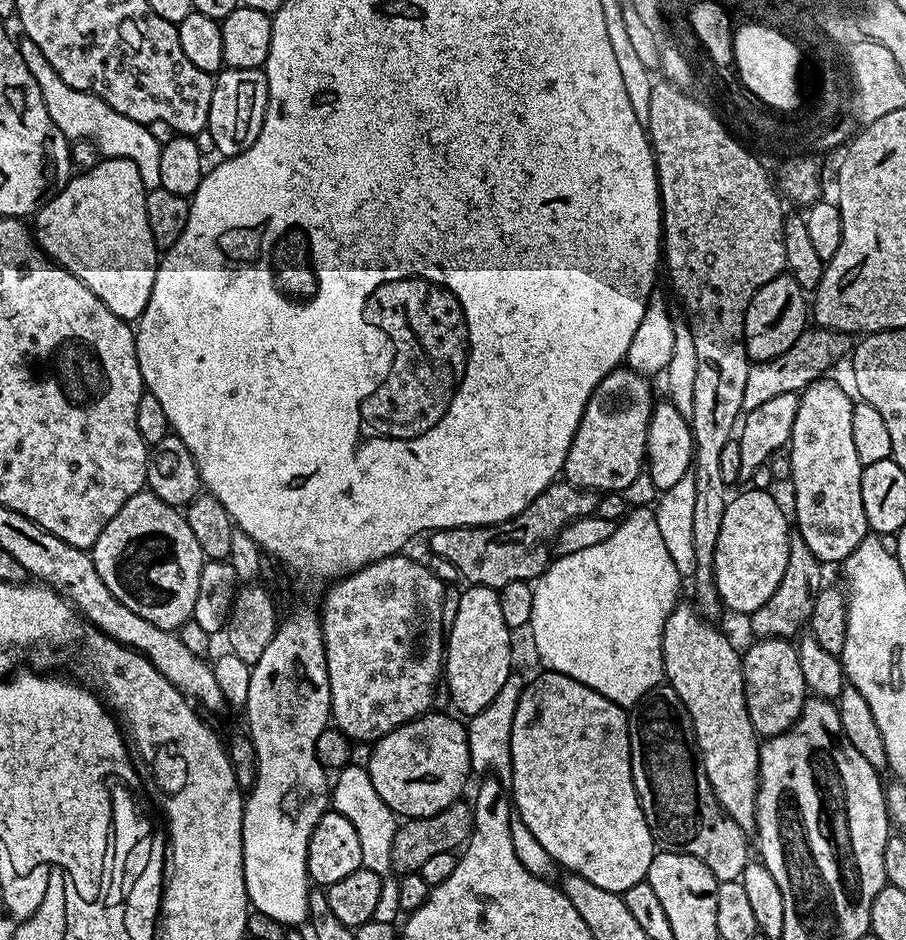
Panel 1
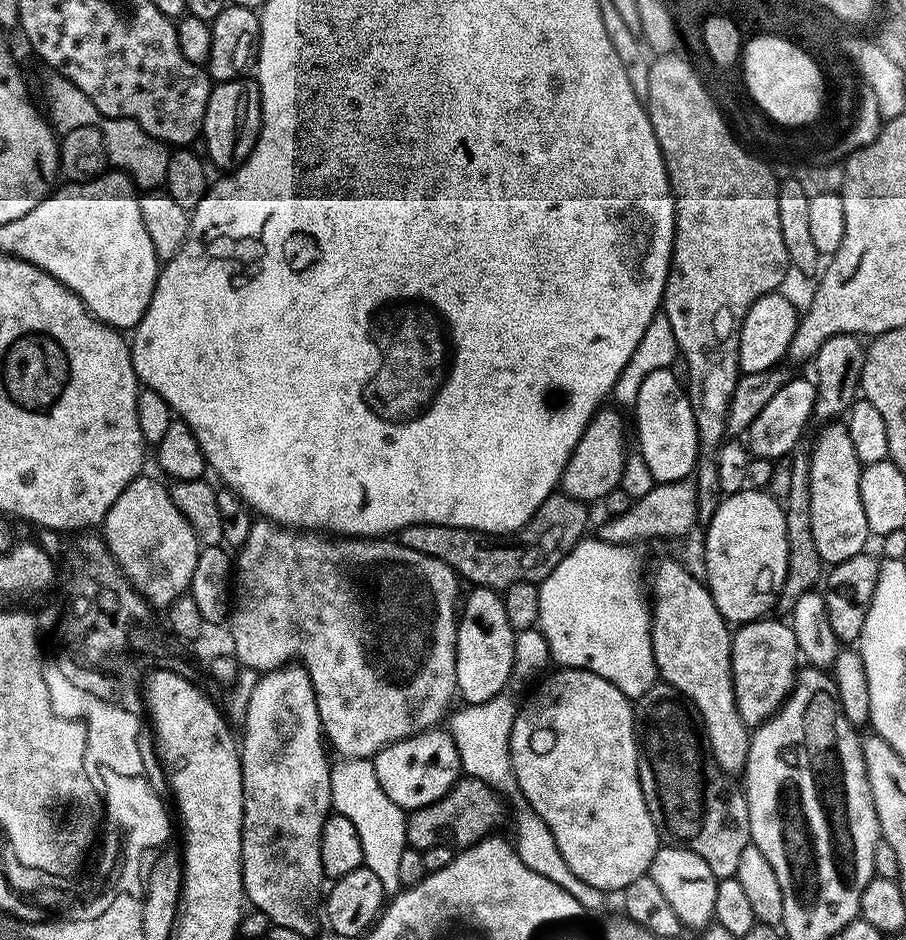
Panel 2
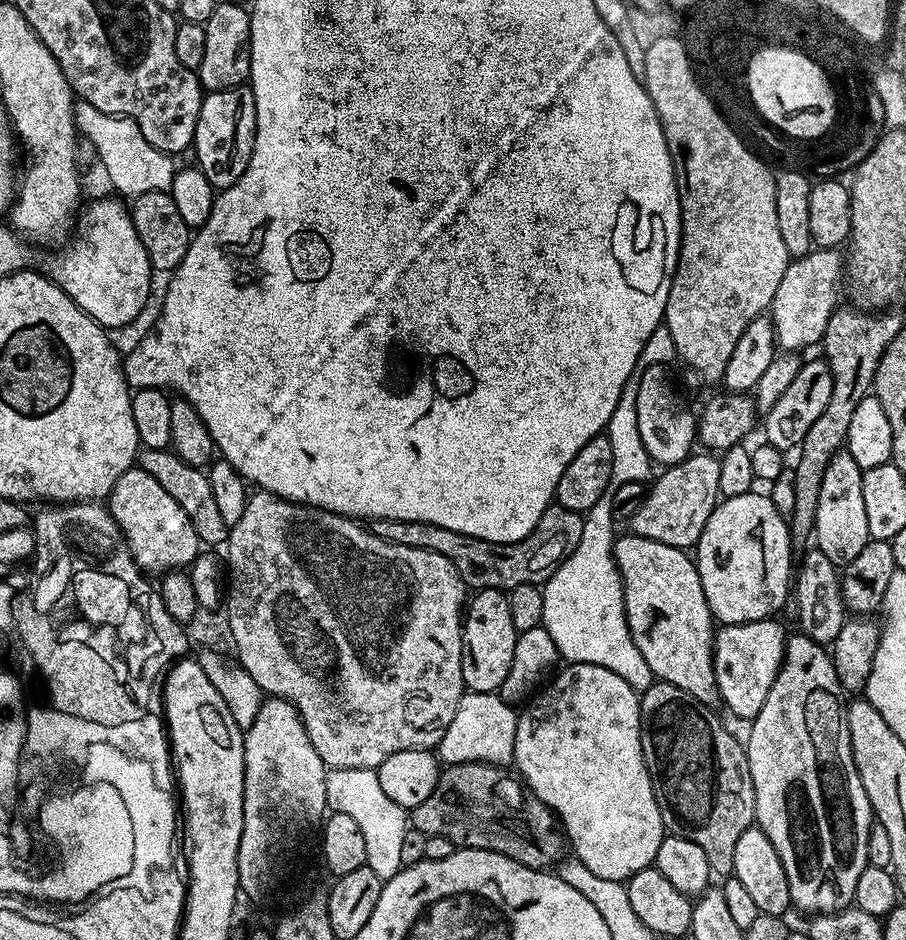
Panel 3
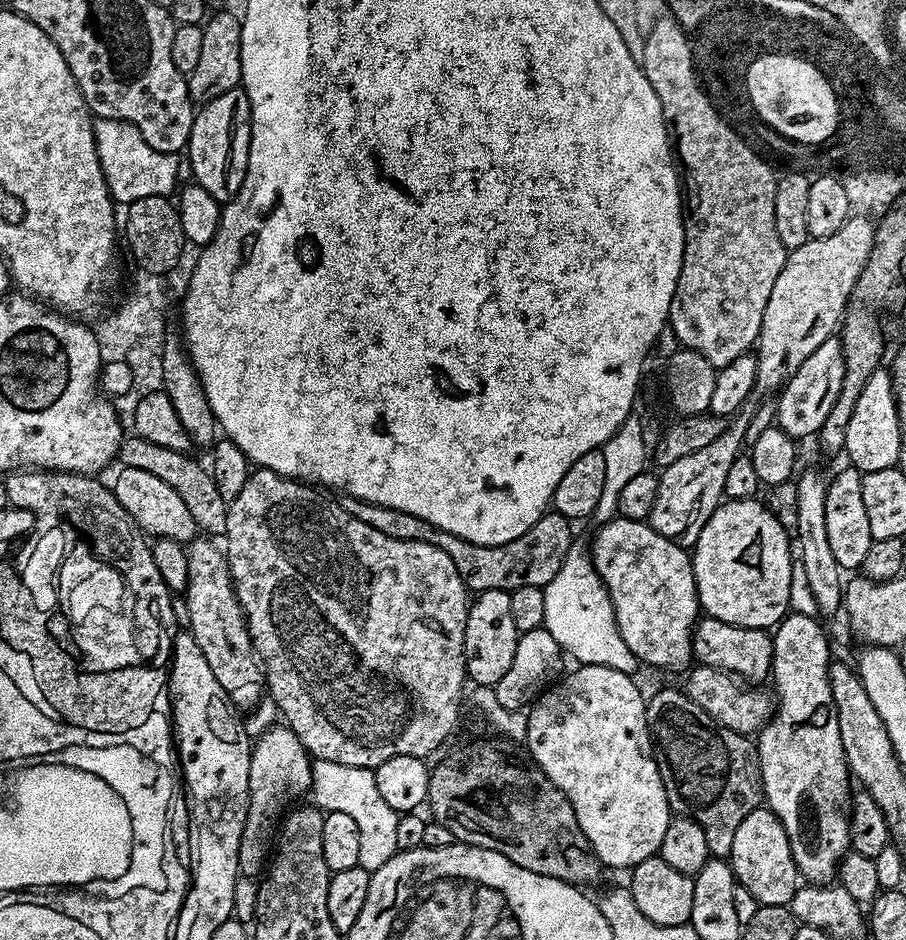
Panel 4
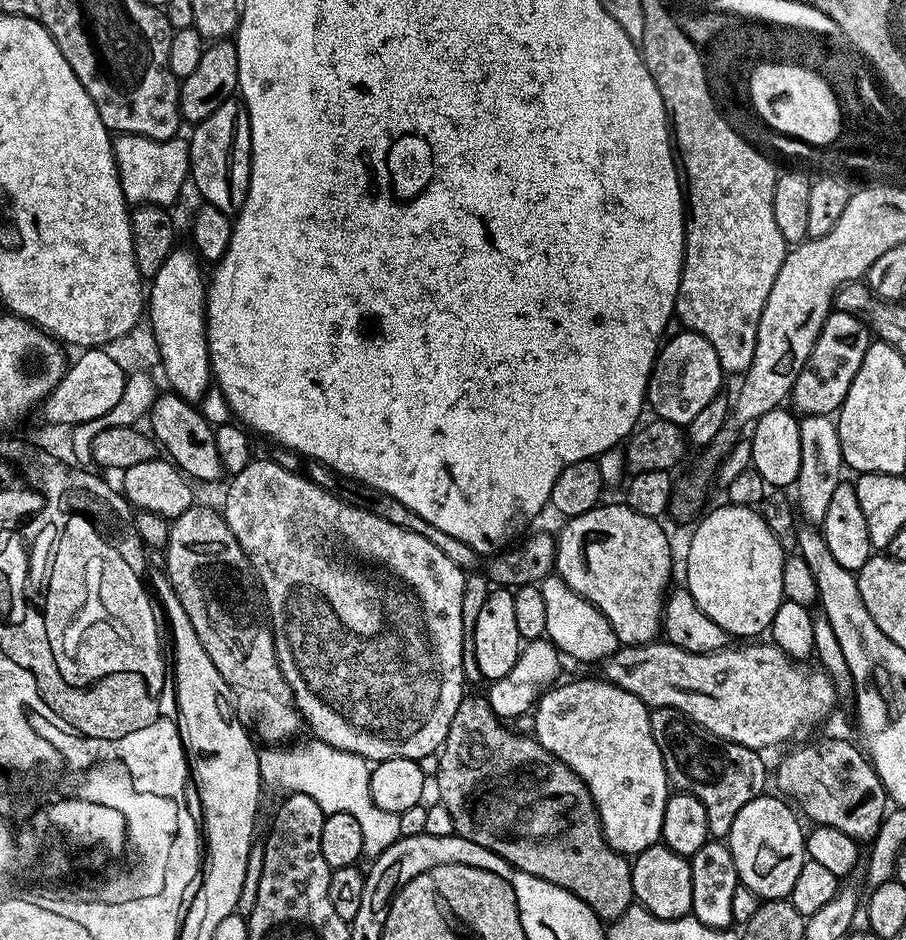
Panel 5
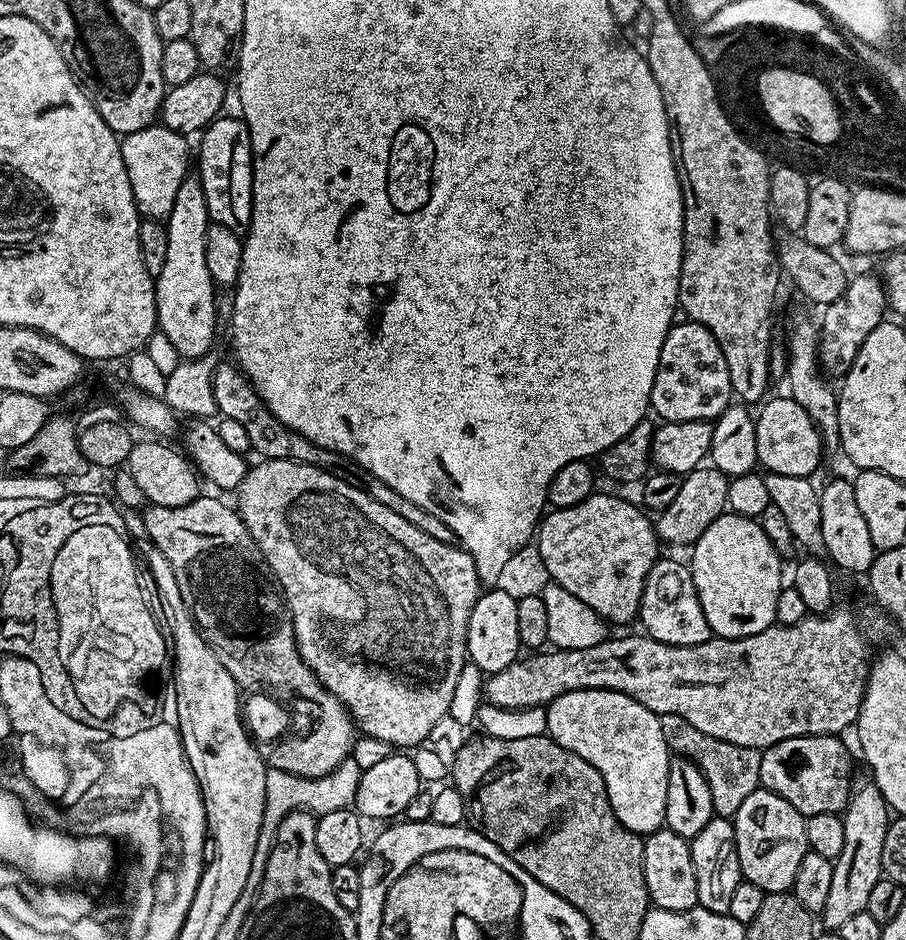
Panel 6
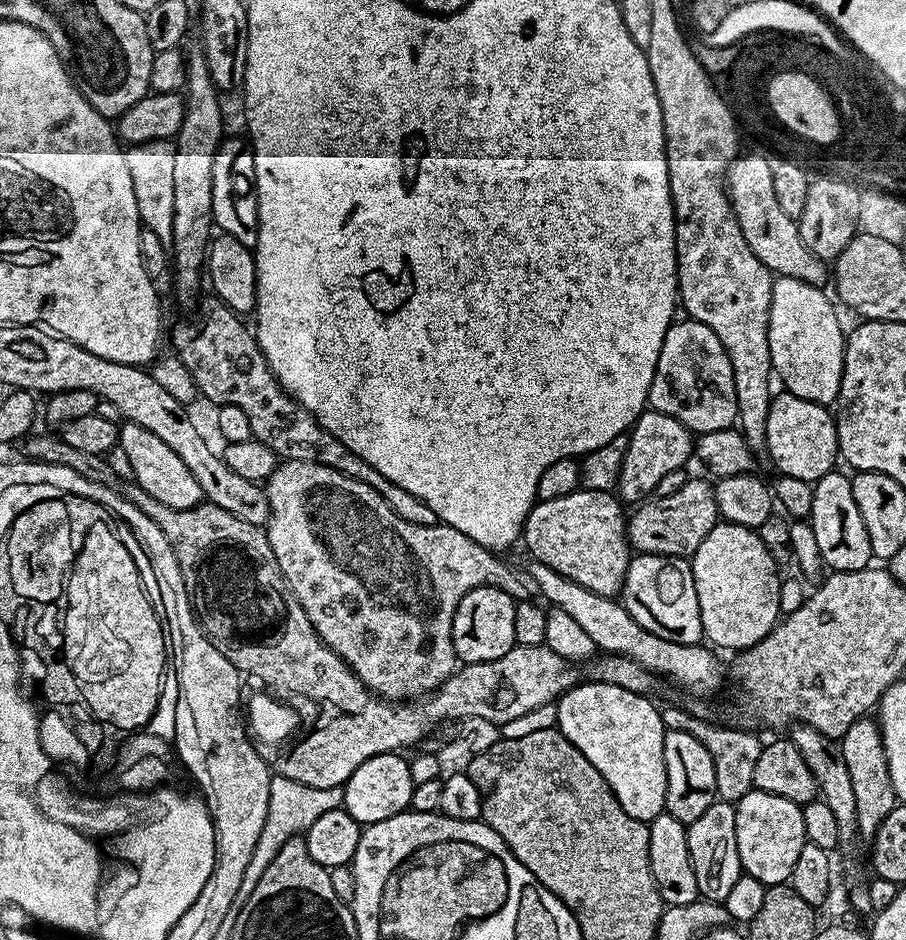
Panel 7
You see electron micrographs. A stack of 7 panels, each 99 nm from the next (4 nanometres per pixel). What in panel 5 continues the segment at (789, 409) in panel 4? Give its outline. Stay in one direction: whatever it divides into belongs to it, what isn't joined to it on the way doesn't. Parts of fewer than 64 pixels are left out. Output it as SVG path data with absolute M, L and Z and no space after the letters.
M835 310L829 312L814 350L792 387L791 407L804 416L832 416L842 406L869 343L870 329L859 316Z

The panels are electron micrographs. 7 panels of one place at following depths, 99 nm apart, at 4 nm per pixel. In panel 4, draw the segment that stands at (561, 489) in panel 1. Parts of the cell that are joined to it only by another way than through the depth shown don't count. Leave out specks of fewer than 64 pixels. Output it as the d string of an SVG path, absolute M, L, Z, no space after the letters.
M351 494L345 495L345 497L342 500L344 513L347 516L353 516L358 522L366 522L366 526L395 540L424 540L428 544L439 544L440 547L446 549L465 588L476 594L486 590L502 590L512 593L518 587L543 589L558 574L559 568L567 556L567 548L574 541L573 525L568 517L555 510L541 516L540 521L533 528L526 530L526 534L505 544L486 546L453 538L447 532L440 531L414 514L406 514L402 510L394 510L381 504L370 504L367 500L361 500L360 497Z

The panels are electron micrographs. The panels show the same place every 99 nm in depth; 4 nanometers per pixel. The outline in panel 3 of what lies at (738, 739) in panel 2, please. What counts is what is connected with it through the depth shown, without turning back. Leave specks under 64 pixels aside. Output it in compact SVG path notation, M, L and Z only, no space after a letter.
M625 534L621 540L619 537L615 541L614 551L616 564L620 567L620 581L624 584L624 613L628 619L628 629L638 650L642 650L642 658L646 658L646 666L650 666L653 677L657 681L678 686L678 690L686 690L686 694L704 704L715 705L720 700L720 692L716 688L712 661L714 617L702 590L695 559L685 549L631 534Z

